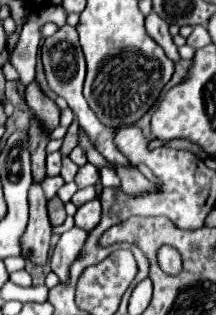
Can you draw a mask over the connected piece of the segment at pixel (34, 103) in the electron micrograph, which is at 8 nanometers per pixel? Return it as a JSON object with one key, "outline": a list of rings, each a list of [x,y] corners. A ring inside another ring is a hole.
{"outline":[[[36,83],[28,85],[26,89],[26,103],[32,111],[32,115],[40,121],[42,129],[46,133],[52,133],[56,127],[58,127],[58,119],[60,119],[60,111],[56,107],[56,103],[52,99],[48,99],[40,87]]]}

